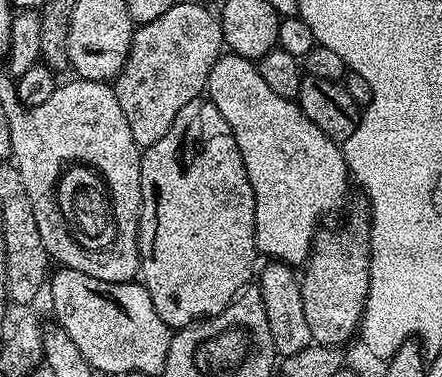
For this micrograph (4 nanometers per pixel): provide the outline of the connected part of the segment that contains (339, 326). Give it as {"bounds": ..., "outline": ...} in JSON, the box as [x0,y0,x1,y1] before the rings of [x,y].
{"bounds":[299,215,370,346],"outline":[[[368,215],[353,216],[346,232],[322,231],[314,239],[309,259],[303,265],[305,273],[299,276],[303,314],[314,345],[345,346],[358,331],[369,293],[370,223]]]}

